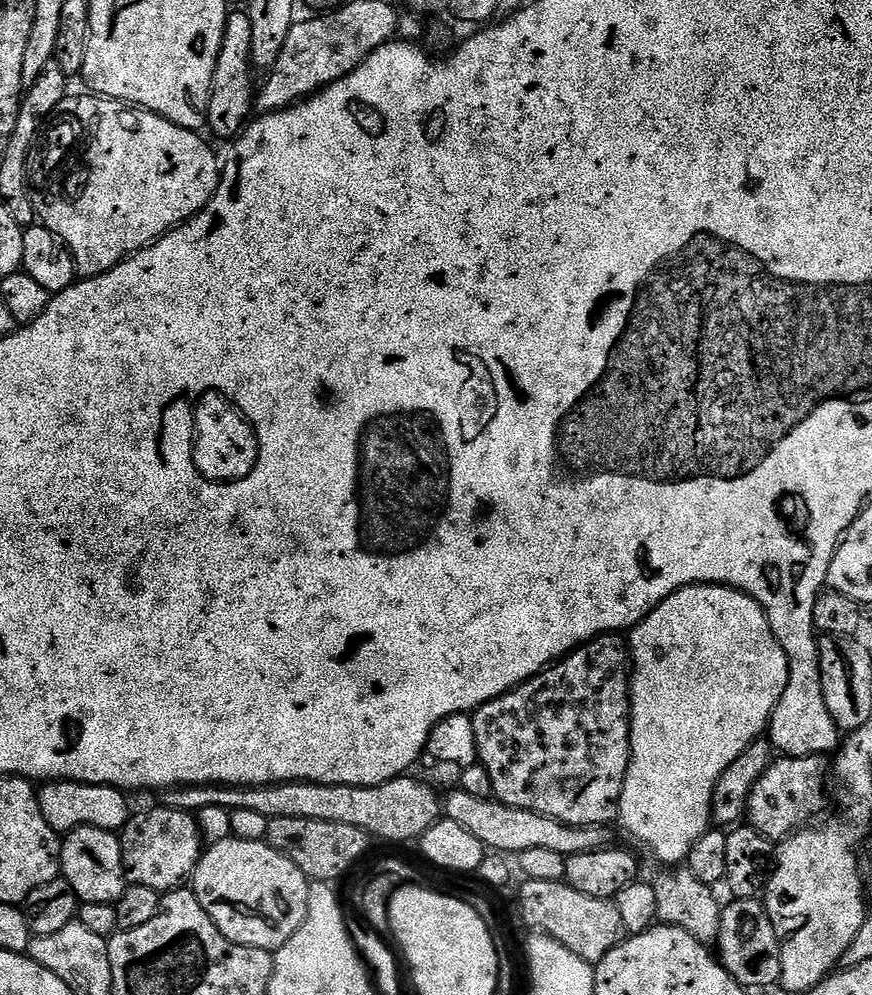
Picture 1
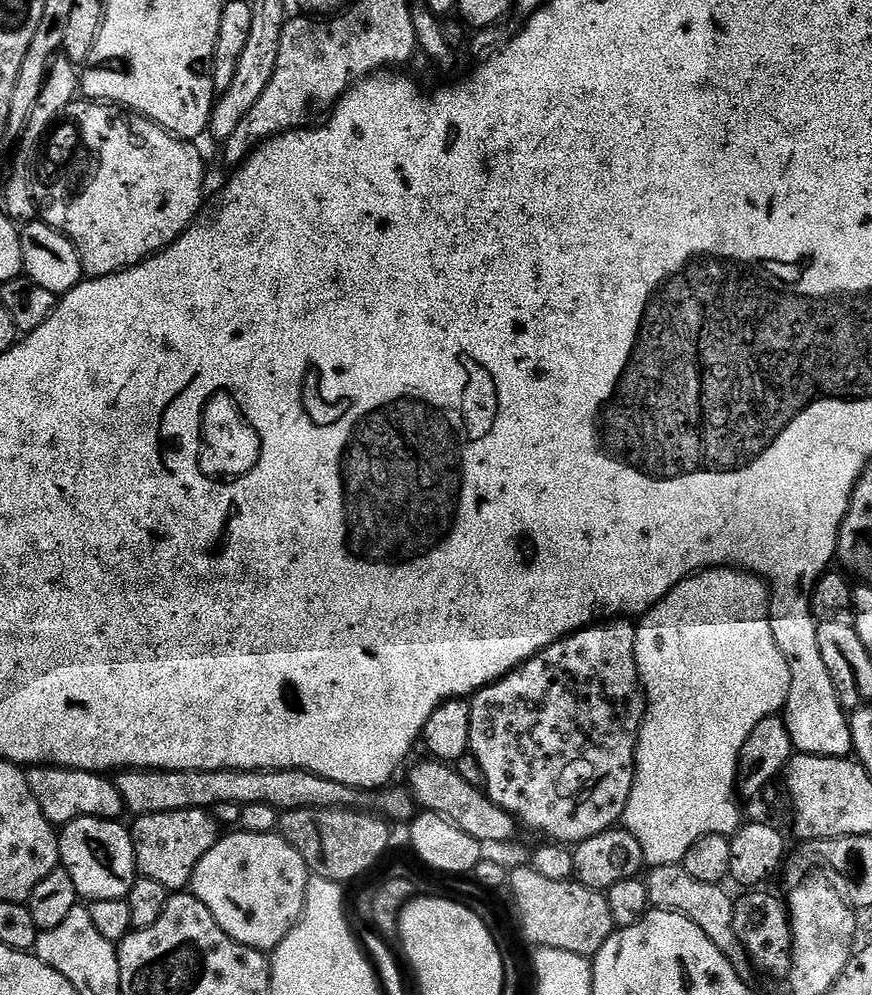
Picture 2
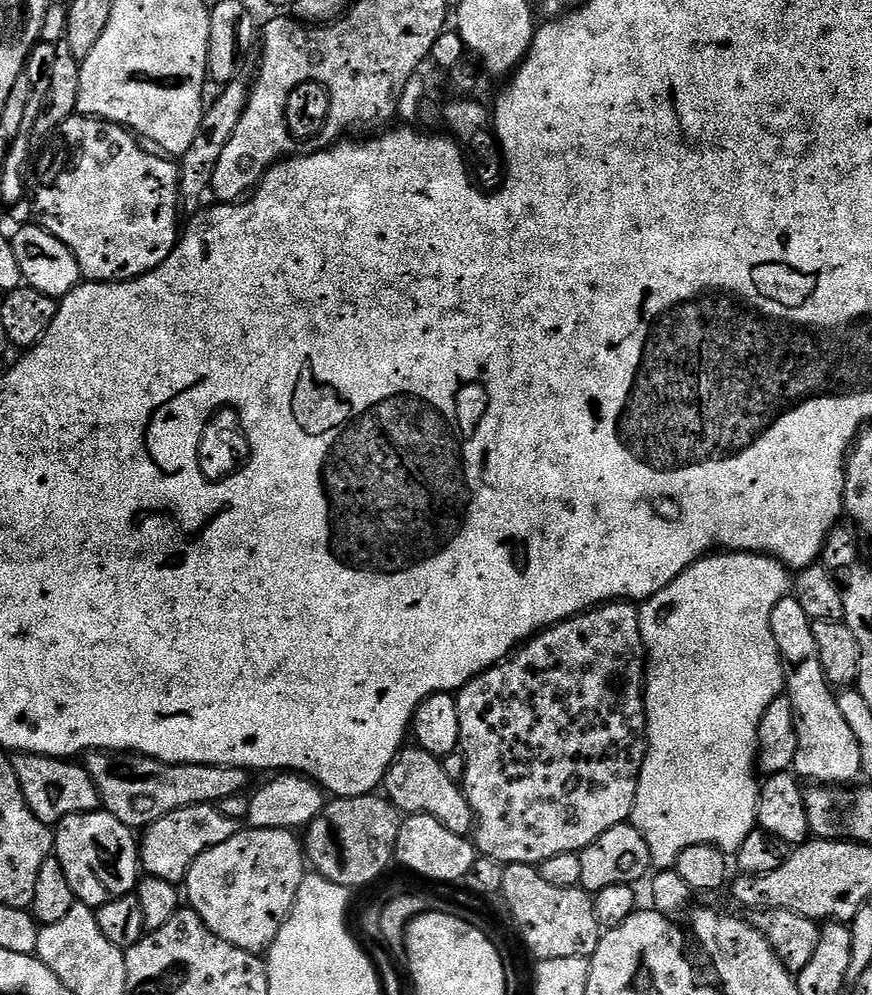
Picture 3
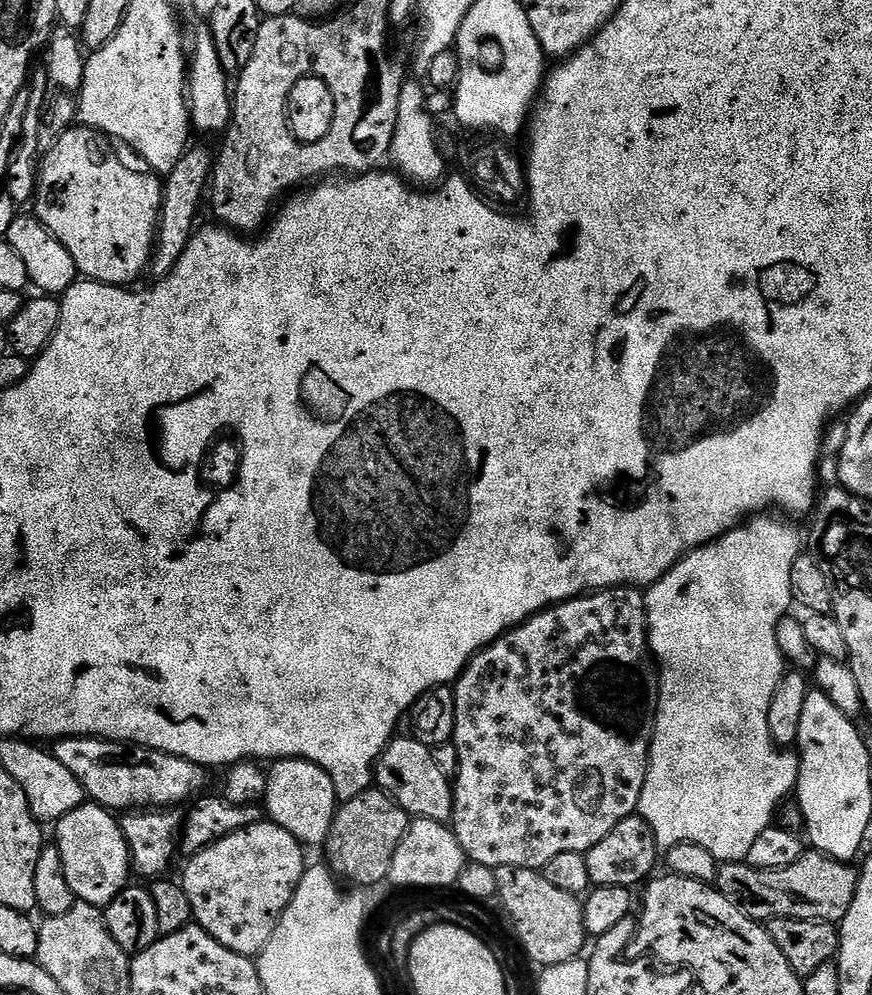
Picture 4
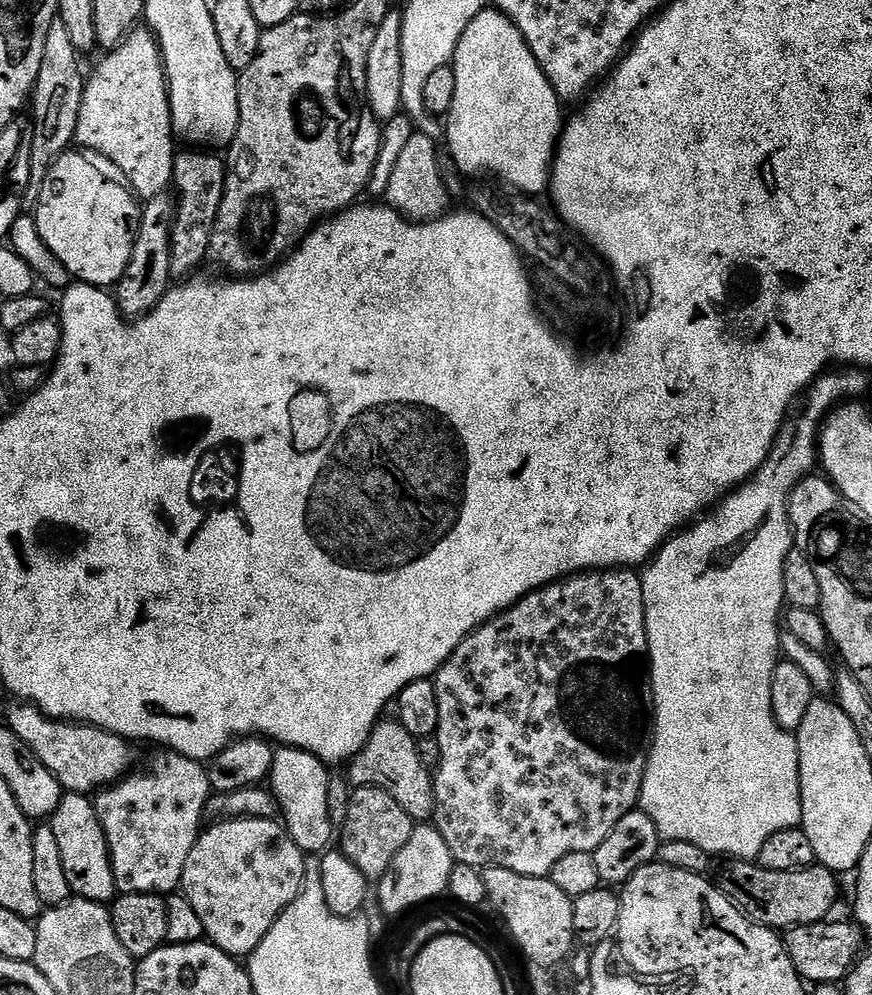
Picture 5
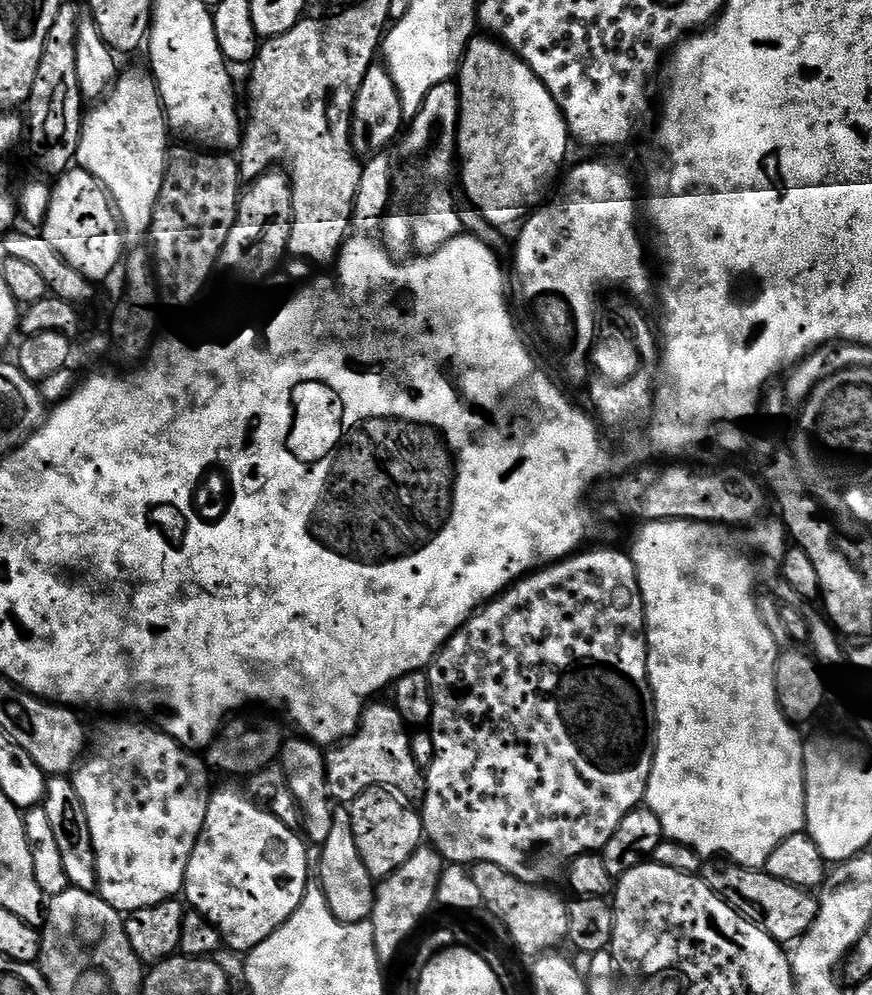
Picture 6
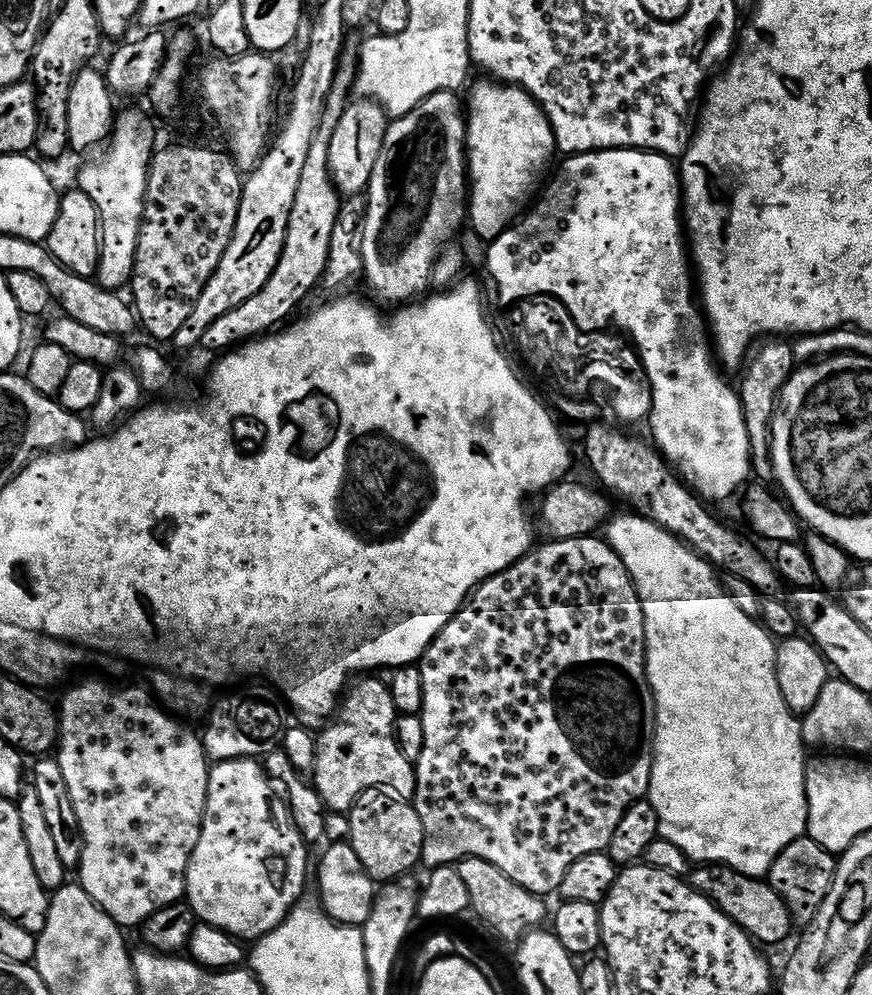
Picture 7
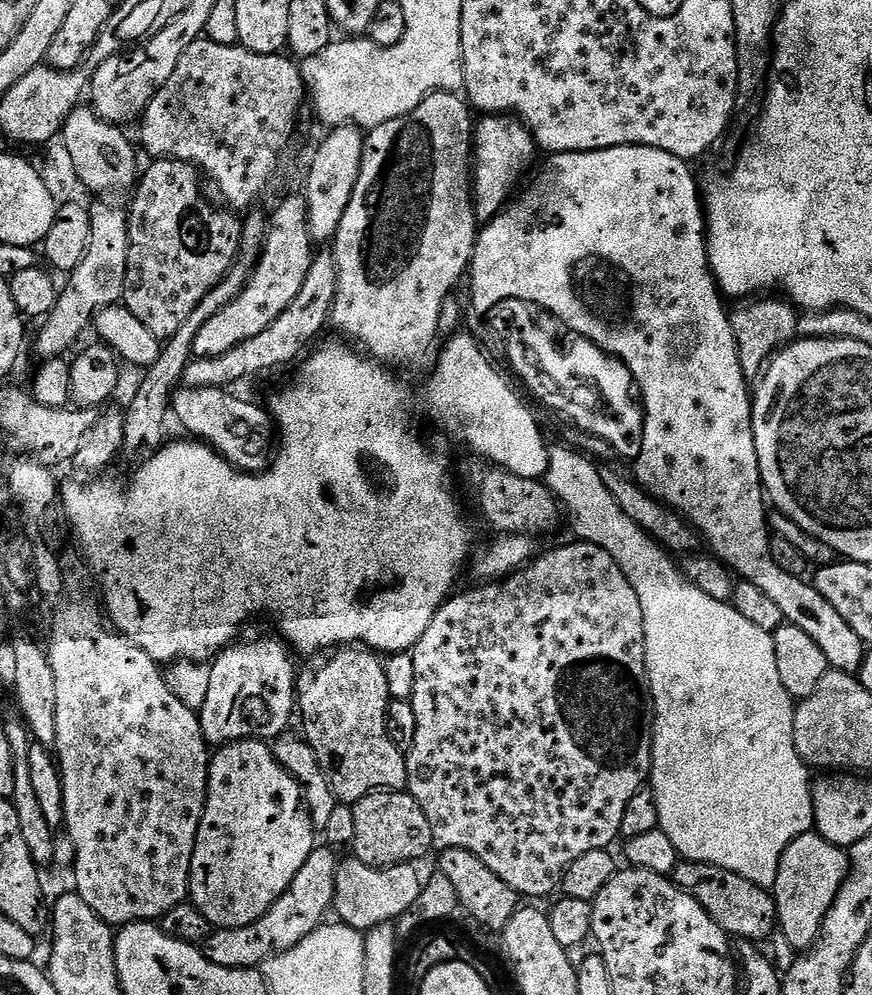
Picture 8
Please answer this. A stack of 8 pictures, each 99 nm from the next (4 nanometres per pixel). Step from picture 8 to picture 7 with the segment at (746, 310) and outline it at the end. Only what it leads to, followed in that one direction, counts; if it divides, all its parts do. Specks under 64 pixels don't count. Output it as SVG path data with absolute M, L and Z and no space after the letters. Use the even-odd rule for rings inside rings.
M772 338L769 340L772 340L769 344L761 343L759 347L751 353L750 359L743 369L743 372L745 371L744 381L738 384L740 401L744 407L744 417L746 418L746 430L752 443L752 467L755 475L757 477L760 475L761 478L764 479L761 481L764 482L773 479L772 442L770 439L772 411L776 409L776 400L780 397L782 386L792 377L793 371L797 367L792 344L789 343L789 341L784 341L787 339Z

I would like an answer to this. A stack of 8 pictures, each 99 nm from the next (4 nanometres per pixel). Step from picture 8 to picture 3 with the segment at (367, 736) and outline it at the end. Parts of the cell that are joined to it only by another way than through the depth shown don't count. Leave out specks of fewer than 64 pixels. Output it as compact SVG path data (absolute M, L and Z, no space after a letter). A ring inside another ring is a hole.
M408 746L401 750L396 755L394 763L388 767L388 773L384 776L382 788L387 799L391 800L392 805L401 813L408 816L429 816L438 822L442 822L442 826L446 826L446 830L450 830L462 837L467 837L473 831L474 817L472 808L468 804L468 799L464 797L463 787L457 781L450 779L446 775L443 763L437 757L431 756L426 750L415 746Z

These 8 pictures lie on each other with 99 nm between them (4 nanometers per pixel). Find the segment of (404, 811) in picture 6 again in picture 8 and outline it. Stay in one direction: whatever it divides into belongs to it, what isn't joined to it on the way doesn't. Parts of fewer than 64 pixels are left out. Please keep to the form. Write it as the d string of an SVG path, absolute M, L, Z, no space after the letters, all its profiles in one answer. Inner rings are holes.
M406 790L403 792L371 792L369 796L363 796L359 802L351 805L354 814L354 838L350 841L355 859L366 862L366 866L377 870L392 870L397 866L408 866L412 860L420 860L428 851L433 851L434 841L430 822L418 806L418 802Z

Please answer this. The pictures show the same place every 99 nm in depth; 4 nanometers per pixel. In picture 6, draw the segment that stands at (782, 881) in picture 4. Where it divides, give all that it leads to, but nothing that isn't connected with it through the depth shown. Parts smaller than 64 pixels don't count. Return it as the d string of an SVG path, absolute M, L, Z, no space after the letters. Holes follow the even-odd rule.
M712 858L703 865L702 878L735 912L742 913L750 922L766 930L770 938L780 941L784 946L799 941L810 930L818 914L820 901L809 889L782 882L782 878L774 878L763 870L744 868L741 864Z

